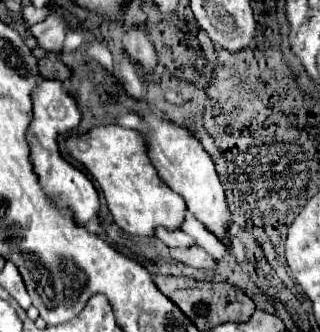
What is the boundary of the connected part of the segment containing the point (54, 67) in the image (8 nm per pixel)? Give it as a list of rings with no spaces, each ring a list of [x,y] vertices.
[[[42,58],[40,60],[40,74],[48,80],[68,80],[70,78],[70,68],[64,66],[64,62],[60,62],[58,58],[50,60],[50,58]]]

